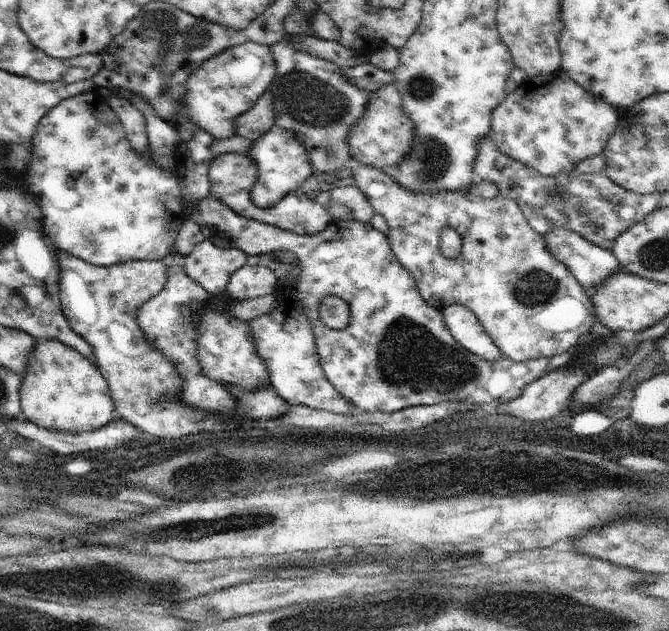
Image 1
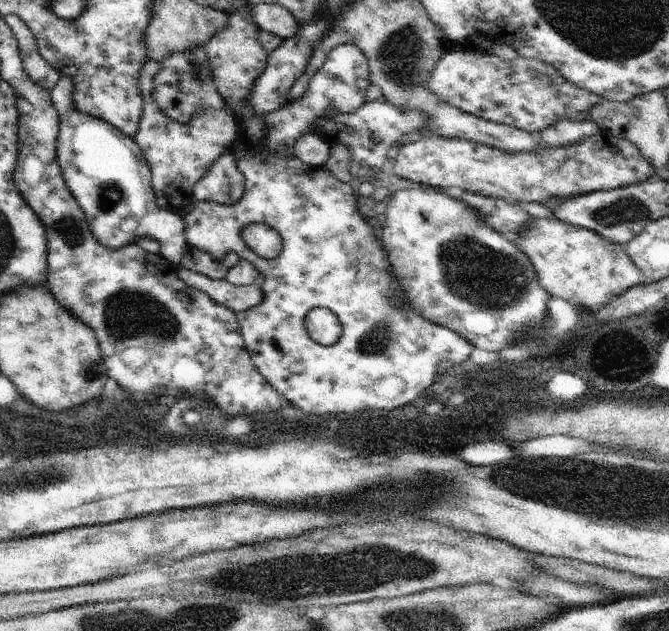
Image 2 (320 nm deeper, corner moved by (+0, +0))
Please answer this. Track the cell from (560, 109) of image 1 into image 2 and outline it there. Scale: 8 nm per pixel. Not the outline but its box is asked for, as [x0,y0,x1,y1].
[540,118,600,147]

